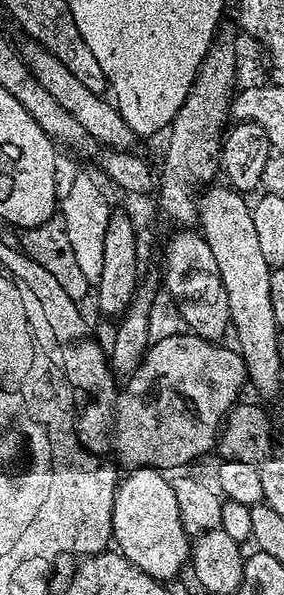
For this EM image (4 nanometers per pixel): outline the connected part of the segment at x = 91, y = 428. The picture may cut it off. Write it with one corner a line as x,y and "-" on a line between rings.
59,284
57,286
57,302
53,302
53,294
32,294
32,301
35,305
41,309
41,314
45,317
45,322
49,325
49,330
53,333
53,338
57,341
57,350
61,353
61,361
59,361
59,366
65,372
66,380
73,390
86,394
85,407
83,405
80,407
81,414
81,438
85,438
85,448
89,451
94,452
97,455
104,455
106,453
105,449
110,446
113,449
112,457
115,459
116,465
118,467
124,468
126,466
126,471
137,471
141,467
153,467
157,471
170,472
169,470
176,471
178,468
185,466
191,462
196,461
197,458
203,457
205,454
210,453
216,447
217,439
220,435
222,426
225,425
226,418
229,417
229,411
233,409
234,406
238,405
239,399
242,397
241,389
247,386
247,375
245,373
245,361
242,360
240,353
236,349
221,346
225,344
218,344
216,341
210,340
208,338
201,338
199,335
192,332
182,332
176,334
175,336
161,336
158,337
157,342
154,341
149,347
149,351
145,353
145,359
143,364
137,371
133,374
131,379
131,385
134,386
133,398
120,398
117,395
117,386
119,386
118,379
114,378
113,371
109,368
109,360
104,350
102,343
98,342
94,331
91,326
85,323
85,318
81,315
82,307
71,300
71,296
67,296
67,292
63,292
63,288

